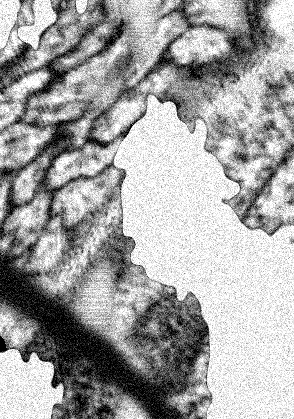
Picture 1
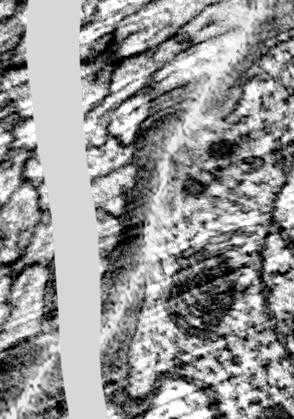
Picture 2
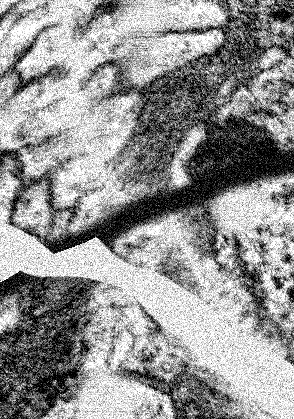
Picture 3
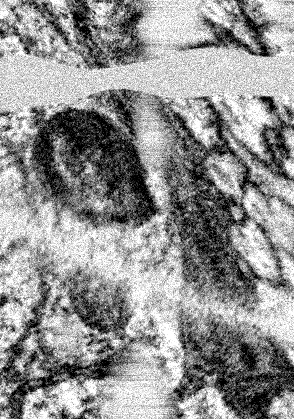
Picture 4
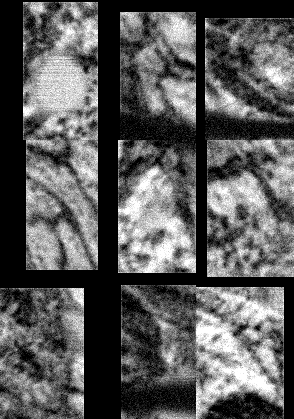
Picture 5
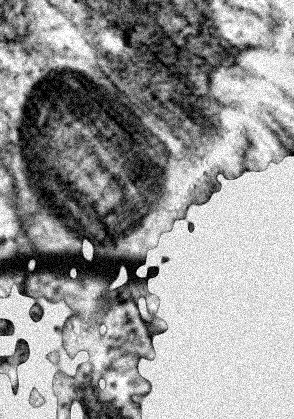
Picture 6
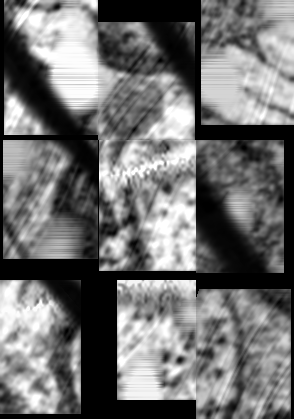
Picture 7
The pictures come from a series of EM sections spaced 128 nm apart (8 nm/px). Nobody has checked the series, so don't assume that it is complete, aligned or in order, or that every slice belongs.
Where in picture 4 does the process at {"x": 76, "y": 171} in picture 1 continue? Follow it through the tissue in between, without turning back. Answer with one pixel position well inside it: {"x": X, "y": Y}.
{"x": 281, "y": 224}

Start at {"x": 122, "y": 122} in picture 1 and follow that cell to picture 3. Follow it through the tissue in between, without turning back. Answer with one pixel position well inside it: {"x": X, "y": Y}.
{"x": 116, "y": 119}

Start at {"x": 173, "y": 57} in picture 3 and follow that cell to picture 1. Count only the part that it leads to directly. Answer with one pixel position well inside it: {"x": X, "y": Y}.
{"x": 200, "y": 45}

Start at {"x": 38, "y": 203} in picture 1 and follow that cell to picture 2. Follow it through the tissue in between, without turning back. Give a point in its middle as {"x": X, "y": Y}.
{"x": 21, "y": 216}

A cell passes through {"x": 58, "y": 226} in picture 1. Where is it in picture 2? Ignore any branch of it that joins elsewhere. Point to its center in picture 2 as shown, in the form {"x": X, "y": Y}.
{"x": 106, "y": 233}

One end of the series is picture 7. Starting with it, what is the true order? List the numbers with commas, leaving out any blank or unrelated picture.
7, 6, 5, 4, 3, 2, 1

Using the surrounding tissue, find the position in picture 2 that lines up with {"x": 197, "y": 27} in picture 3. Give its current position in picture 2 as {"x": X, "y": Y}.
{"x": 188, "y": 50}

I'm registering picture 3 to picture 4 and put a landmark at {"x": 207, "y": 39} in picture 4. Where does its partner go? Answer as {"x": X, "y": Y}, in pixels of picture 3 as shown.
{"x": 112, "y": 40}

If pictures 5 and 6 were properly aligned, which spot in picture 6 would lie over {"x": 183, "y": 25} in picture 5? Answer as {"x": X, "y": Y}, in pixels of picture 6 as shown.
{"x": 274, "y": 153}

